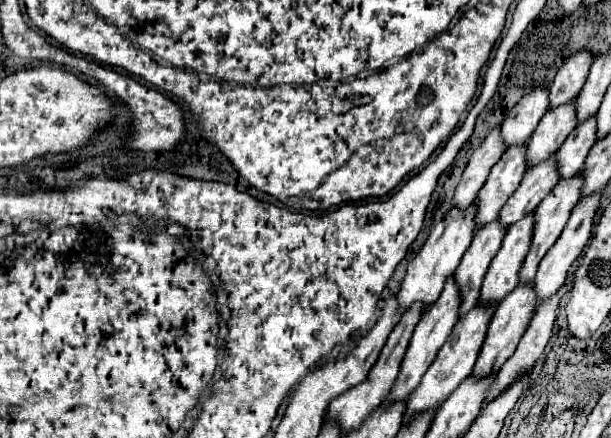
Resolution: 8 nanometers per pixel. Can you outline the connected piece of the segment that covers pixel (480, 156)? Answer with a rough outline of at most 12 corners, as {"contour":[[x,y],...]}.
{"contour":[[497,126],[469,158],[453,206],[467,210],[503,152]]}

